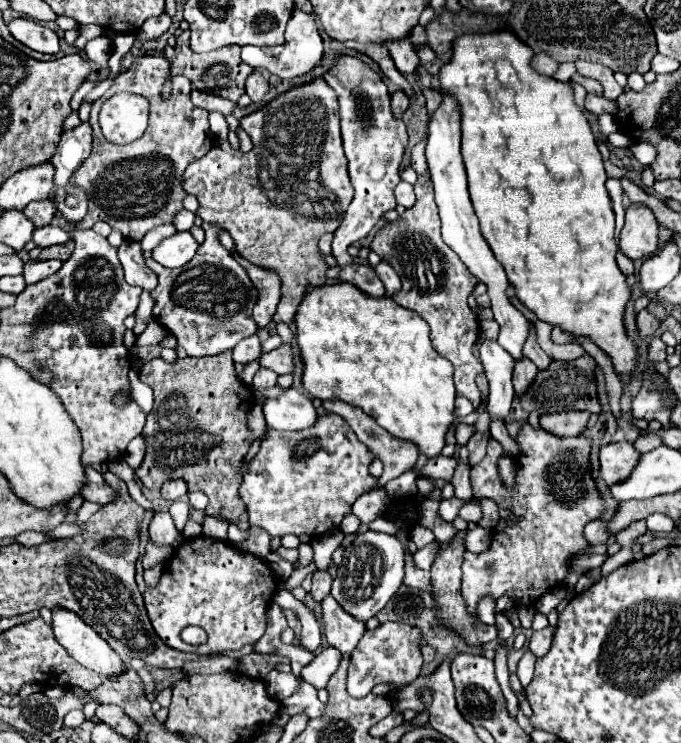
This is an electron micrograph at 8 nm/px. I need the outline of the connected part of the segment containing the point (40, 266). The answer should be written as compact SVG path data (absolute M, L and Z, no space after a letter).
M29 260L25 262L25 270L23 270L23 278L27 284L35 284L51 274L55 274L59 268L61 268L61 260L45 260L45 262L39 262L39 260Z

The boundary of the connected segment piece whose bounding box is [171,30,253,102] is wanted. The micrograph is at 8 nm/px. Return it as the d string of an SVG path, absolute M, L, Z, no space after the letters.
M185 30L179 38L177 38L177 46L175 46L175 60L171 62L171 76L187 76L189 82L193 84L193 88L201 90L201 92L209 92L215 96L223 96L231 102L237 102L241 98L241 94L245 92L245 80L247 76L253 72L251 66L247 66L241 56L239 56L239 46L225 46L207 54L195 54L189 48L189 30Z

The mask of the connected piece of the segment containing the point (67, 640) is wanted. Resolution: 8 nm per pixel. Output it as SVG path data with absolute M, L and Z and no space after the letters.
M55 608L53 632L57 642L85 668L107 678L123 674L125 664L119 654L77 614L63 608Z

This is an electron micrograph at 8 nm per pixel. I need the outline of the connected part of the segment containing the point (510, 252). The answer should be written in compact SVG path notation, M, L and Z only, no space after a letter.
M511 32L467 34L455 40L453 58L439 72L443 90L455 96L461 106L461 154L469 176L471 202L481 222L481 234L503 266L521 304L535 312L541 322L571 334L573 340L589 338L611 358L615 372L629 384L639 364L639 350L627 338L623 322L631 288L615 262L619 246L615 242L615 214L605 188L603 160L587 118L573 102L571 86L535 74L529 66L531 56L533 50Z

